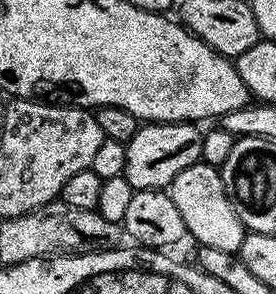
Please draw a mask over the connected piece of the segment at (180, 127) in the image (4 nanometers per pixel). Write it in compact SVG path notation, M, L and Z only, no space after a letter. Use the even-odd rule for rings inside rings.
M148 122L140 125L128 142L125 152L125 168L123 175L125 180L136 190L162 190L170 187L171 182L177 176L177 172L185 172L193 163L200 161L203 157L204 131L198 125L190 122Z

